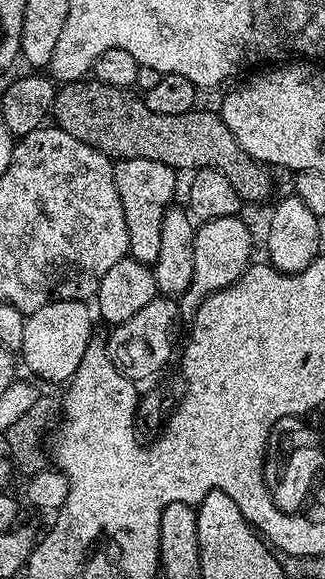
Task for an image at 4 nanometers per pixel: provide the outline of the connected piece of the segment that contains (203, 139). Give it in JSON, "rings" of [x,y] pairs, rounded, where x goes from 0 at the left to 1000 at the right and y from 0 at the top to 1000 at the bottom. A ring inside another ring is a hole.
{"rings":[[[252,136],[191,145],[178,152],[157,202],[172,221],[206,226],[206,233],[231,233],[231,240],[292,254],[338,275],[477,275],[477,282],[502,282],[548,295],[658,292],[711,309],[711,323],[723,323],[754,351],[815,347],[840,333],[840,306],[828,301],[837,297],[806,280],[760,268],[748,254],[735,254],[723,233],[711,233],[683,202],[665,193],[640,195],[628,185],[609,185],[591,195],[563,199],[477,199],[477,192],[465,192],[418,159],[342,150],[295,136]]]}

